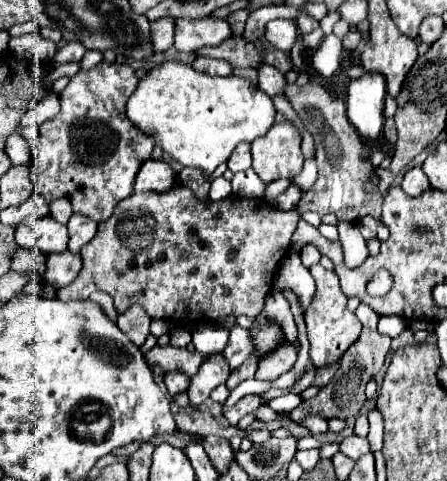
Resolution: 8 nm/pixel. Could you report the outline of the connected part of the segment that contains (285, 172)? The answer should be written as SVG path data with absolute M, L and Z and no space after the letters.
M274 122L272 128L252 142L252 168L262 182L296 178L302 172L302 136L290 122Z

